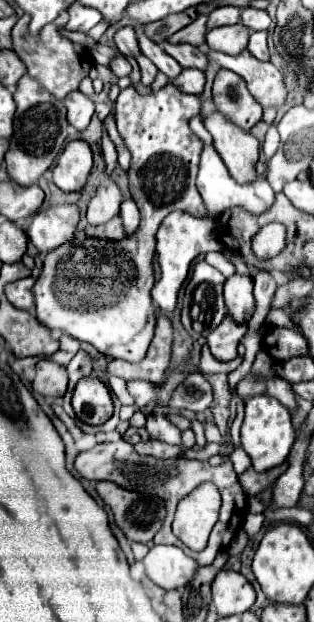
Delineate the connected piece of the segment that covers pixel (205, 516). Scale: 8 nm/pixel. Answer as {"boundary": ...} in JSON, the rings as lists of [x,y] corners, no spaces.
{"boundary":[[[201,484],[185,496],[175,512],[173,534],[191,550],[203,550],[217,522],[221,496],[215,484]]]}

